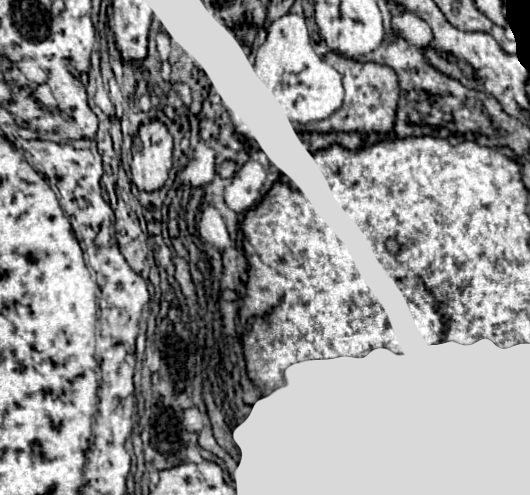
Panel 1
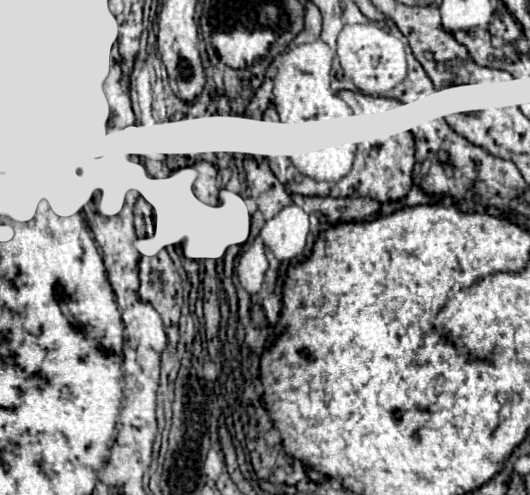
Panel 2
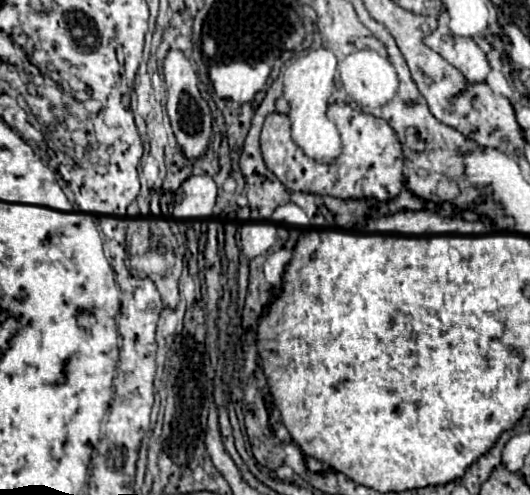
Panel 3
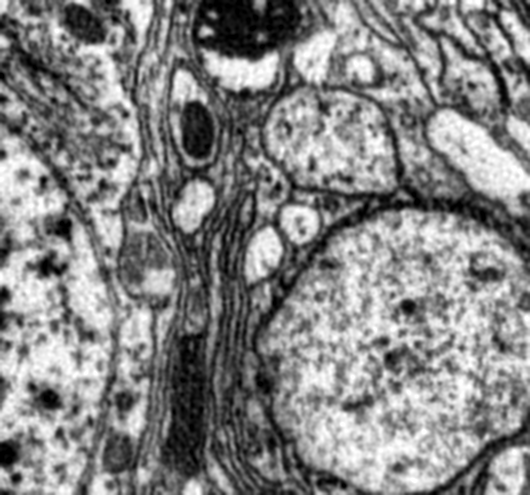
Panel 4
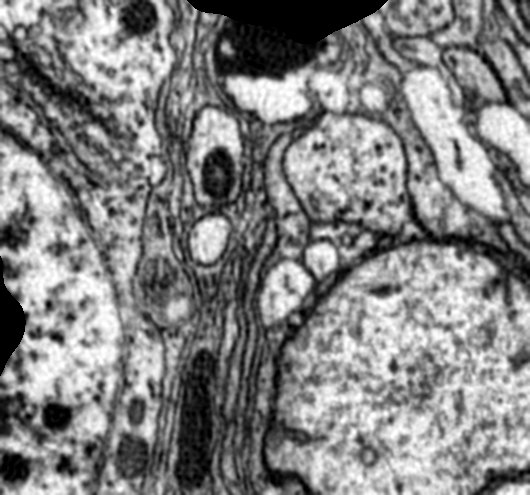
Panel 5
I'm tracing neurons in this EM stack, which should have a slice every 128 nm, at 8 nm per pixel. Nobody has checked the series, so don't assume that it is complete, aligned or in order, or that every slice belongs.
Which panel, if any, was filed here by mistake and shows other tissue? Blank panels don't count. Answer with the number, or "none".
none

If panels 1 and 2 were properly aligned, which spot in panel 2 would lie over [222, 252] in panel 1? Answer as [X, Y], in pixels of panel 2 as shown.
[253, 295]

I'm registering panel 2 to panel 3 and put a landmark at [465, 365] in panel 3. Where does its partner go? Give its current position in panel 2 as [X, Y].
[465, 385]

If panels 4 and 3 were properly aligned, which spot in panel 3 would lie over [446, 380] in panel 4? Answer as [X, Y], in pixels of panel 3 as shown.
[447, 371]

